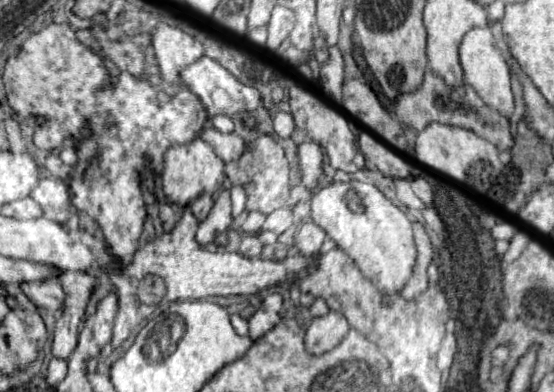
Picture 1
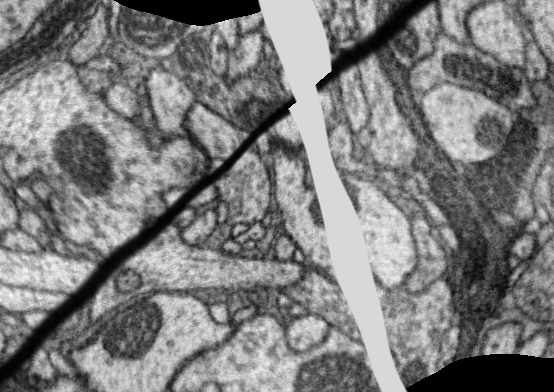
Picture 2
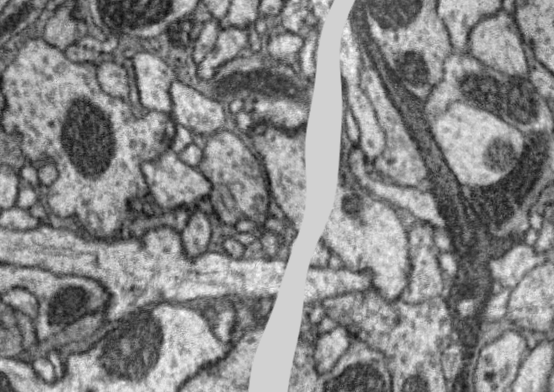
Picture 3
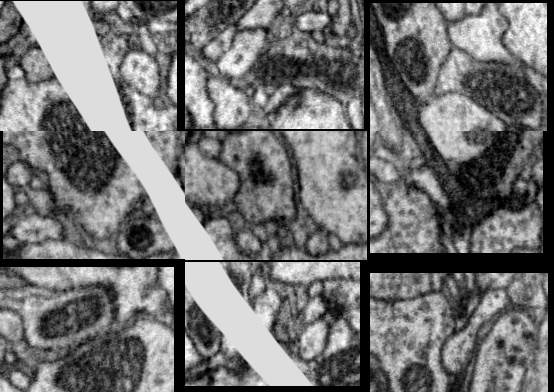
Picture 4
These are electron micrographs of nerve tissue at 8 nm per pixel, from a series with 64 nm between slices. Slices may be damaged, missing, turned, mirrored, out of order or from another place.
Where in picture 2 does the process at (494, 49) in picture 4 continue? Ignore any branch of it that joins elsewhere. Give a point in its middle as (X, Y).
(493, 29)

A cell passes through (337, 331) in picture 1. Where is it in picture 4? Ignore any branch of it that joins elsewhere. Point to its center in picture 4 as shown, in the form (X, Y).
(312, 343)

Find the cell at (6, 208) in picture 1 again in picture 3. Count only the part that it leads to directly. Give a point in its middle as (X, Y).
(14, 218)

